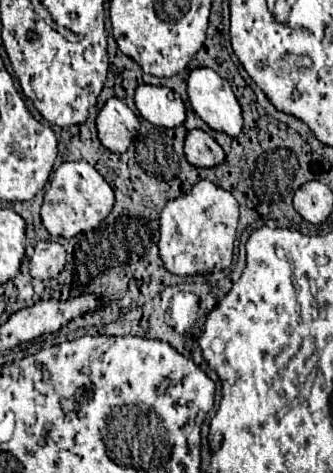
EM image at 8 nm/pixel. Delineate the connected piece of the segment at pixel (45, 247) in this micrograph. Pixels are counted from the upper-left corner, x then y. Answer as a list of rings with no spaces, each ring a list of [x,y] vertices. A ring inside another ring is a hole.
[[[58,240],[38,242],[34,248],[34,256],[30,258],[30,276],[32,278],[54,278],[62,272],[66,264],[66,250]]]

